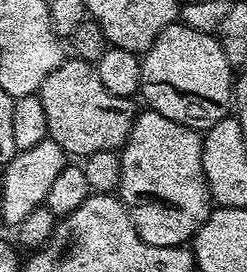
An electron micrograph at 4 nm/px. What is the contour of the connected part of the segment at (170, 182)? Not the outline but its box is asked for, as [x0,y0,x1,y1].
[117,109,213,247]

